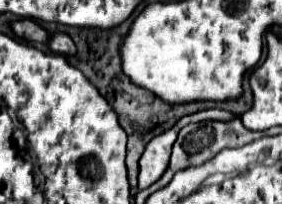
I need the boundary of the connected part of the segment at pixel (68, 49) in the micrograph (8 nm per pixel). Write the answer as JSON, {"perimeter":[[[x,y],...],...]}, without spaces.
{"perimeter":[[[50,34],[50,40],[48,40],[48,46],[52,52],[56,54],[74,54],[76,52],[76,46],[72,42],[72,38],[68,34]]]}

